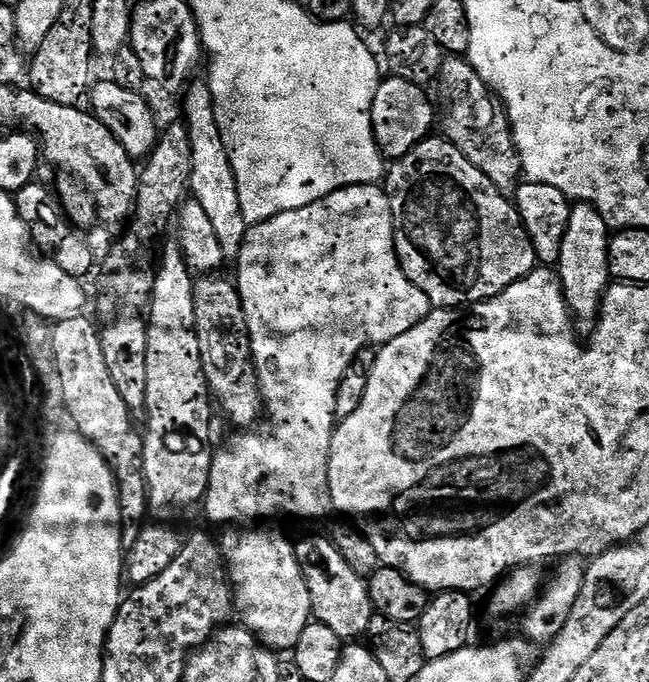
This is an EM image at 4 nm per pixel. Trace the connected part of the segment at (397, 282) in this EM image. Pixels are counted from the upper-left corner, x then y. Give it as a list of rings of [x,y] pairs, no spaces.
[[[380,184],[346,186],[342,190],[334,190],[334,194],[326,194],[326,198],[322,198],[310,206],[283,212],[266,222],[251,225],[244,235],[240,257],[235,260],[234,268],[236,268],[234,283],[240,294],[240,301],[244,303],[246,325],[249,327],[249,338],[252,343],[252,357],[256,364],[256,376],[257,382],[260,384],[263,411],[266,413],[264,420],[266,424],[261,423],[256,429],[237,433],[238,436],[213,455],[208,475],[208,493],[204,495],[202,509],[204,508],[205,514],[208,515],[209,522],[220,531],[220,536],[218,535],[220,552],[224,555],[224,562],[228,569],[235,611],[238,616],[244,619],[241,620],[243,627],[252,631],[257,640],[266,648],[292,650],[295,649],[298,638],[302,638],[302,630],[306,630],[306,626],[313,619],[312,603],[310,602],[310,590],[306,586],[306,578],[302,574],[300,563],[296,557],[295,543],[284,537],[284,532],[280,529],[280,519],[283,518],[285,512],[286,515],[297,516],[300,520],[320,520],[327,512],[333,511],[330,490],[326,486],[320,485],[320,488],[318,486],[318,463],[320,466],[328,463],[332,434],[336,431],[338,423],[336,418],[338,386],[358,353],[365,351],[369,346],[388,344],[394,338],[398,338],[398,334],[406,334],[406,330],[414,330],[414,326],[418,326],[418,322],[425,320],[428,313],[433,311],[433,306],[426,298],[426,294],[422,294],[422,290],[418,290],[418,286],[414,286],[410,282],[410,278],[406,278],[400,260],[396,257],[394,218],[390,210],[388,196]]]

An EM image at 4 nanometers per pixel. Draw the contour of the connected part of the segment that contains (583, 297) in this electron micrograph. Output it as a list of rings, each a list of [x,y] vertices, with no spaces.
[[[573,203],[570,226],[562,238],[562,254],[558,265],[560,284],[564,287],[564,300],[568,311],[581,325],[595,325],[600,315],[600,301],[610,287],[608,271],[608,242],[610,229],[593,204]]]

